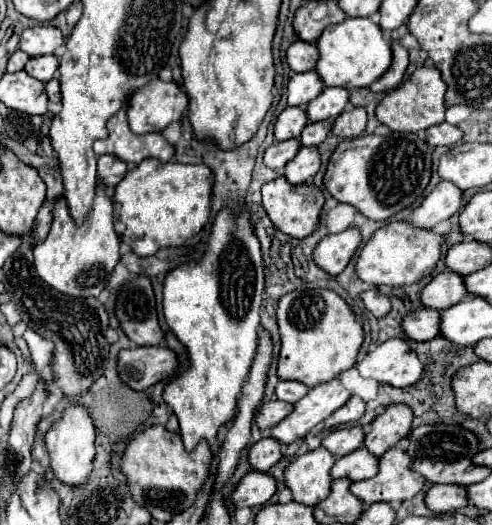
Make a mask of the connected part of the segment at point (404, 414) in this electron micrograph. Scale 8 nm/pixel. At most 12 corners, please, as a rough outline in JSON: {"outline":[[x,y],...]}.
{"outline":[[392,404],[372,422],[366,448],[382,456],[412,430],[412,408]]}

